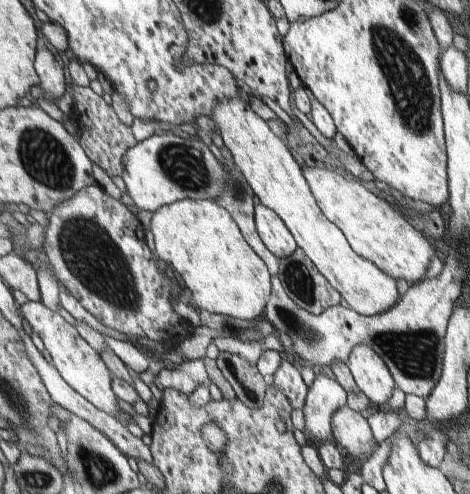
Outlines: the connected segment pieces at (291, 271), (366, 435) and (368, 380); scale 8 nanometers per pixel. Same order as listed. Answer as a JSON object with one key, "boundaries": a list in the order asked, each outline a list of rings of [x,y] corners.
{"boundaries":[[[[300,248],[296,249],[294,254],[279,259],[277,276],[284,284],[288,284],[287,295],[300,308],[313,315],[319,315],[338,304],[338,291]]],[[[347,404],[333,415],[332,424],[335,444],[347,457],[364,462],[379,448],[368,420]]],[[[359,345],[346,365],[351,370],[356,384],[373,404],[386,404],[392,398],[394,376],[387,364],[369,346]]]]}

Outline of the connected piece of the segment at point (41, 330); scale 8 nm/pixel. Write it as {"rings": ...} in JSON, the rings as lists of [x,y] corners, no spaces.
{"rings":[[[28,301],[22,306],[19,306],[19,311],[22,316],[26,318],[28,324],[32,327],[34,332],[42,338],[42,342],[50,358],[53,360],[54,366],[57,368],[59,375],[80,395],[83,396],[88,402],[97,406],[105,413],[116,417],[121,411],[116,403],[117,396],[111,387],[112,374],[106,368],[106,365],[100,357],[100,353],[96,352],[78,334],[78,330],[68,324],[66,319],[60,316],[60,313],[48,310],[42,301]]]}

